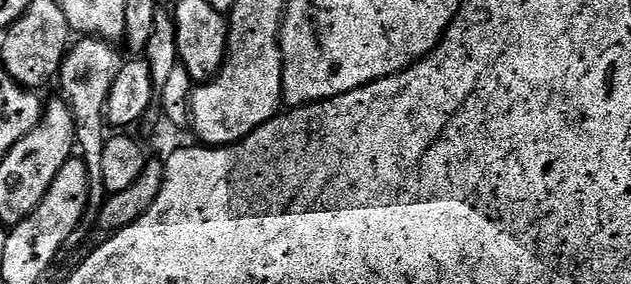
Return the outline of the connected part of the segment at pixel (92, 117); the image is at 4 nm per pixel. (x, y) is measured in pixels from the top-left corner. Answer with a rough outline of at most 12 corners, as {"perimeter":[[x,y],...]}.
{"perimeter":[[81,37],[61,62],[60,98],[75,121],[88,204],[66,243],[77,248],[108,199],[105,102],[123,56]]}

